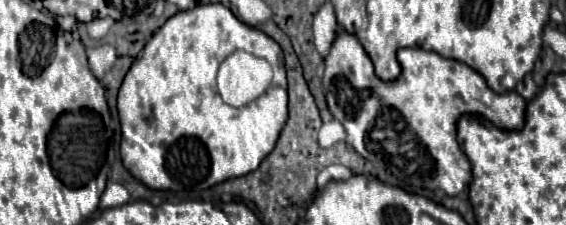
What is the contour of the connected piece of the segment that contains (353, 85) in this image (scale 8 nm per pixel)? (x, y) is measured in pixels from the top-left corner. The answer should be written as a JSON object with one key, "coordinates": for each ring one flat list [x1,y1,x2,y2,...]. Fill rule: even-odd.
{"coordinates":[[339,29,327,57,323,59,325,75,321,79,321,85,327,97,327,107,331,115,345,127,347,143,367,161,383,161,393,177,405,181,411,191,419,193,419,189,441,189,451,197,459,195,471,181,471,163,455,139,457,119,465,113,475,113,489,119,501,129,521,129,527,101,515,91,501,95,495,93,485,85,485,79,469,65,455,59,445,59,439,53,425,51,421,47,399,49,397,59,401,63,401,75,393,81,381,81,375,75,373,63,357,37,353,33,347,33,345,29]]}

